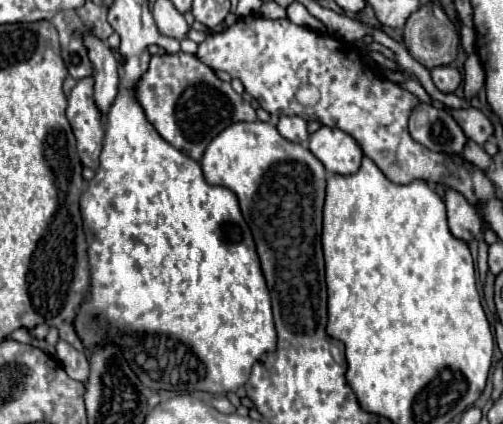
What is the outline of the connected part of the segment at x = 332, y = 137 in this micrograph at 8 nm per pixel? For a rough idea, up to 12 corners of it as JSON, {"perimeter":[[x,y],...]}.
{"perimeter":[[321,127],[309,151],[329,173],[353,175],[363,159],[355,139]]}

